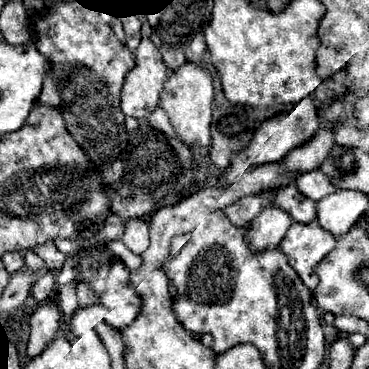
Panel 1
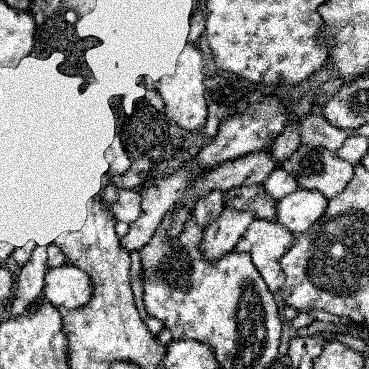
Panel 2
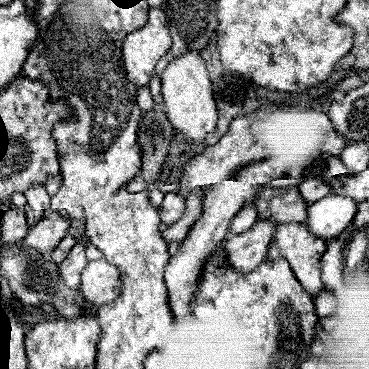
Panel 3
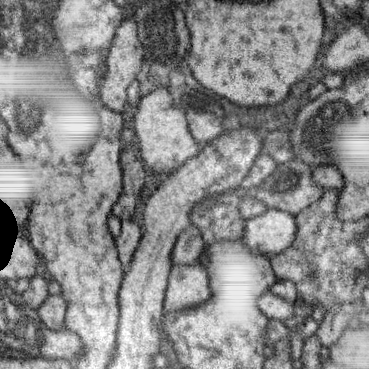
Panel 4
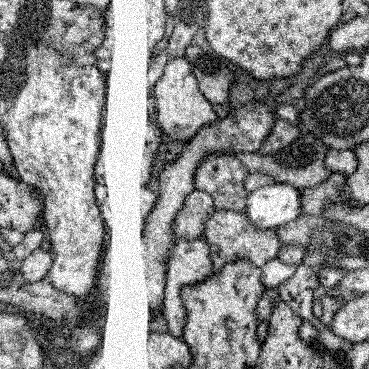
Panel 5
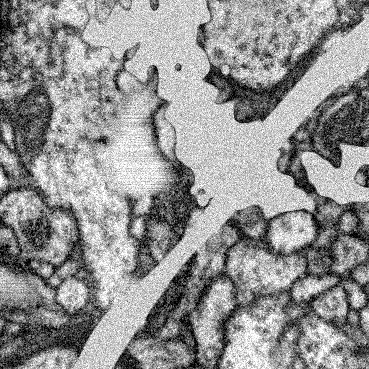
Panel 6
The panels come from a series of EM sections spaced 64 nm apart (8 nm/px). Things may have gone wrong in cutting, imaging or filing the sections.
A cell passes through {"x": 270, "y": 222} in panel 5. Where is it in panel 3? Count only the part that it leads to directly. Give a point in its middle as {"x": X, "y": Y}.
{"x": 328, "y": 218}

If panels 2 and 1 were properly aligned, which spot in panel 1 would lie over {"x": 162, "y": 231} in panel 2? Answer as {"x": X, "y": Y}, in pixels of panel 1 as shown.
{"x": 196, "y": 243}

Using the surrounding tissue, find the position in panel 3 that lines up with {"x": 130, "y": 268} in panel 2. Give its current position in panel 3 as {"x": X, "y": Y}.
{"x": 168, "y": 267}

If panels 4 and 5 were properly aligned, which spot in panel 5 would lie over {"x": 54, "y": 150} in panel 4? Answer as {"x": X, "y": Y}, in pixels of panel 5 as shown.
{"x": 41, "y": 105}

